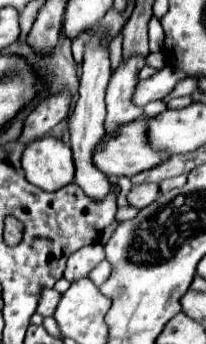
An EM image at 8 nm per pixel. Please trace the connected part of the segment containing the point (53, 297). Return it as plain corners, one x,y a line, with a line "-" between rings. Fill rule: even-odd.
43,289
37,313
41,313
43,317
53,317
53,313
55,313
55,309
59,305
59,299
61,299
59,291
55,291
55,289

